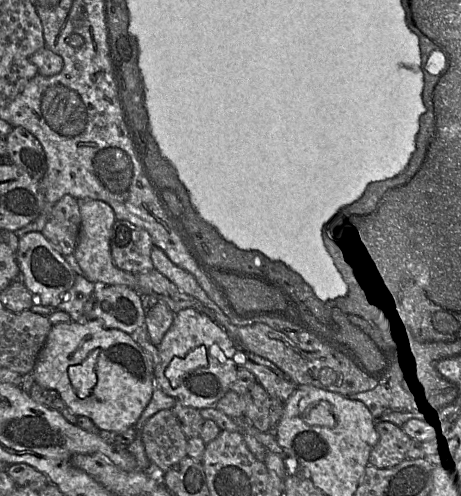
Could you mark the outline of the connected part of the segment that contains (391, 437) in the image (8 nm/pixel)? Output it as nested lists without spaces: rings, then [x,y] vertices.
[[[375,421],[378,441],[373,446],[369,464],[377,468],[391,468],[405,459],[404,442],[410,439],[397,425],[386,421]]]

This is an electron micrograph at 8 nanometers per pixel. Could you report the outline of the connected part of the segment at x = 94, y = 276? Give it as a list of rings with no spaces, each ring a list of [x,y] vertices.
[[[86,199],[79,201],[81,225],[77,246],[73,255],[81,267],[83,275],[95,284],[123,285],[138,289],[137,274],[117,268],[111,255],[111,235],[116,216],[112,207],[100,200]]]

